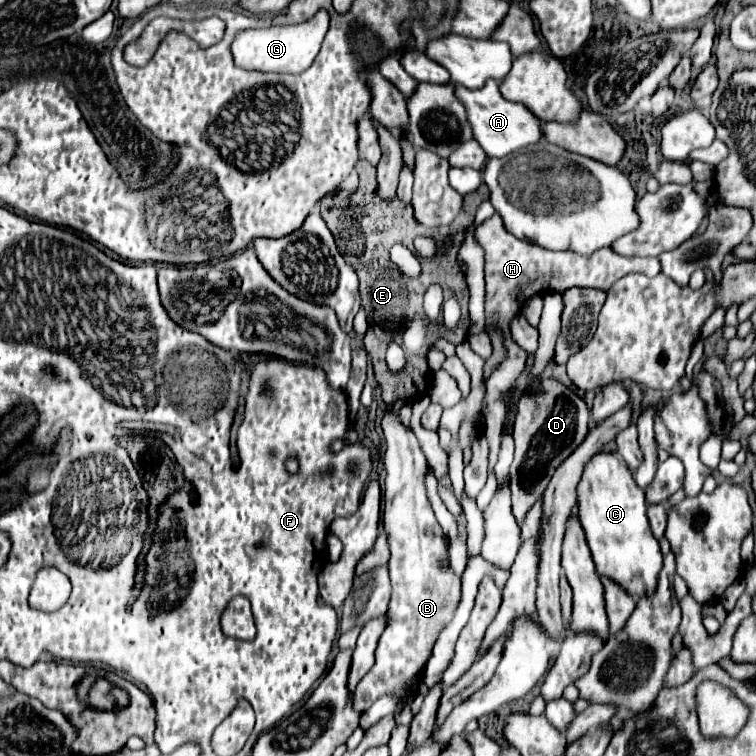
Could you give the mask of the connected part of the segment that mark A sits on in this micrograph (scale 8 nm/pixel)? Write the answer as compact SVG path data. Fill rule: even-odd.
M486 81L486 85L476 91L456 85L456 93L458 93L458 99L464 101L468 109L468 119L474 129L474 137L482 145L482 149L486 149L488 157L504 157L512 151L538 143L544 137L542 121L526 105L504 99L496 81Z

